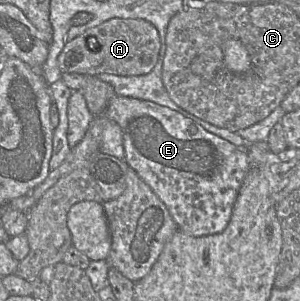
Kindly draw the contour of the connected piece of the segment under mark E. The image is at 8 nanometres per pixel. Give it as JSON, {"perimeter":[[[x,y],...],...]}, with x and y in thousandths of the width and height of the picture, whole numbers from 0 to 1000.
{"perimeter":[[[387,316],[363,339],[347,369],[347,382],[360,395],[383,402],[403,422],[410,442],[410,485],[417,495],[417,535],[423,538],[427,551],[440,558],[460,578],[460,585],[500,618],[510,638],[553,681],[580,738],[590,744],[600,764],[647,787],[713,781],[747,767],[767,734],[777,684],[790,661],[803,615],[830,568],[830,535],[820,498],[793,492],[750,462],[700,442],[670,415],[610,385],[603,375],[493,332]]]}

